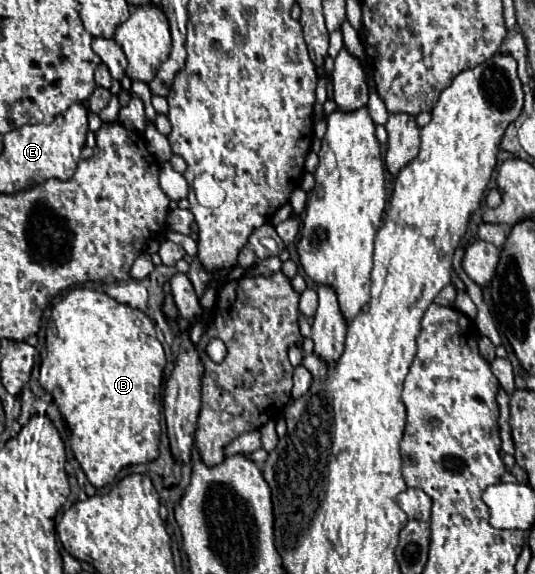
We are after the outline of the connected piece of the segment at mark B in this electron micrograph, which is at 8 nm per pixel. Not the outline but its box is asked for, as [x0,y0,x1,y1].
[40,287,166,487]

